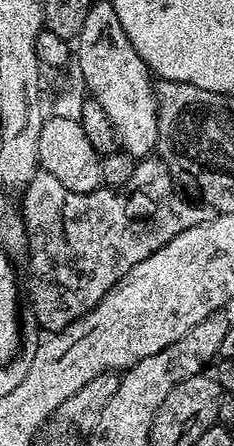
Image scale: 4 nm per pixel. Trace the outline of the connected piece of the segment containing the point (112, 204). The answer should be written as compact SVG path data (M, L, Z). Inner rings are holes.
M159 158L141 159L137 163L130 182L126 182L122 187L115 189L111 186L101 186L95 192L66 190L66 186L62 186L62 182L58 182L58 178L54 178L54 174L40 170L37 171L36 176L24 188L22 199L24 199L24 208L22 206L24 231L28 237L26 261L28 260L28 272L32 275L32 312L36 315L37 322L45 328L43 331L48 334L60 332L66 326L73 324L78 317L85 316L130 269L138 266L138 262L150 258L150 254L162 250L162 246L166 246L166 242L170 242L178 234L182 234L182 230L186 230L190 226L198 226L202 222L210 222L218 215L208 204L203 202L189 202L185 199L178 191L178 185L173 180L170 170L164 165L163 160Z

